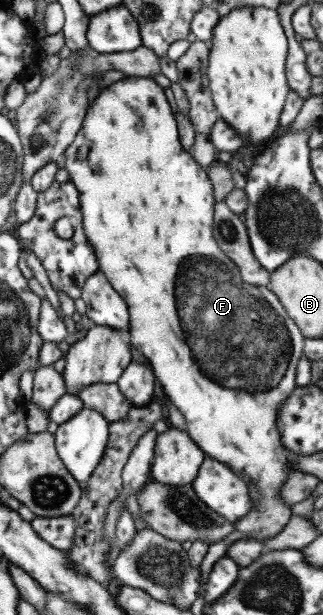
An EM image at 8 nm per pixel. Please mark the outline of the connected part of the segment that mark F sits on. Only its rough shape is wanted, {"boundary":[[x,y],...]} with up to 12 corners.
{"boundary":[[149,77],[63,151],[129,343],[205,456],[286,525],[276,409],[304,338],[246,298]]}

